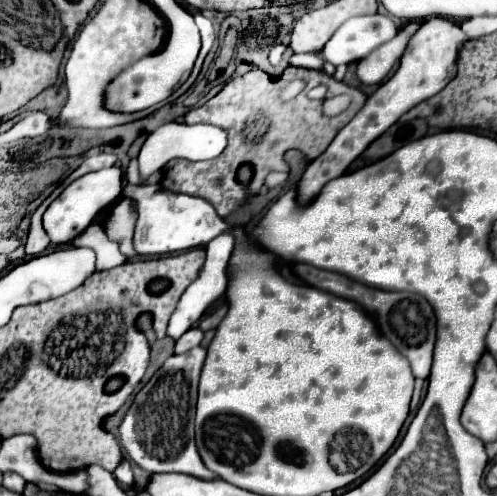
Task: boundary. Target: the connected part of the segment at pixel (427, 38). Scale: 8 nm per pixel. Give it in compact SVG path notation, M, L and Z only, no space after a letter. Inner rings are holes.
M430 17L422 23L420 31L410 39L398 71L382 83L364 103L364 107L354 115L354 119L336 135L336 139L330 143L330 147L314 159L300 183L298 183L298 201L304 205L312 197L318 195L318 191L324 187L324 183L336 179L338 175L344 175L344 171L350 167L350 163L382 133L386 133L406 111L410 111L414 105L430 99L432 95L440 93L448 85L448 69L452 65L452 77L456 75L456 59L458 59L458 47L460 43L468 41L468 35L450 19L444 17Z

